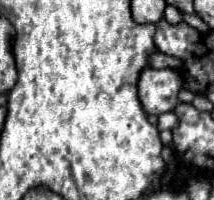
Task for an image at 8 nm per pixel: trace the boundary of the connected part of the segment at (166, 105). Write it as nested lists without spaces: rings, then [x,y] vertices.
[[[145,68],[139,78],[139,100],[147,114],[163,114],[175,110],[179,104],[179,90],[183,86],[181,74],[175,70]]]

